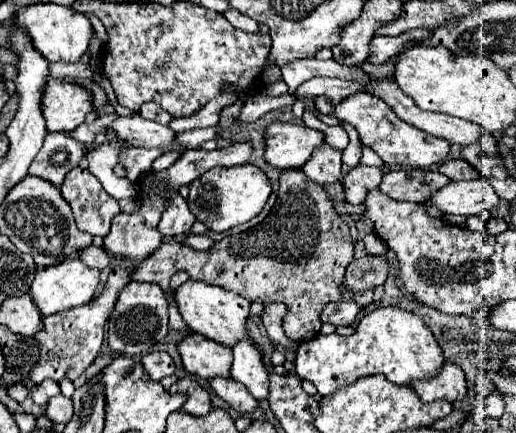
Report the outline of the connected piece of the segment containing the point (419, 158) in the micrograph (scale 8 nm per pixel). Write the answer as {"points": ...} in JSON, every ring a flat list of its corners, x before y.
{"points":[[353,94,349,98,345,98,341,104,331,104,327,96,319,96,315,100,317,110,321,114,333,114,343,122,349,122,357,128,361,142,365,142,367,146,371,146,387,166,391,168,399,168,399,166,415,166,415,168,429,168,433,164,441,164,447,154,451,144,445,138,437,138,431,136,407,122,403,122,401,118,397,118,397,114,393,112,393,108,381,100,375,94]]}

